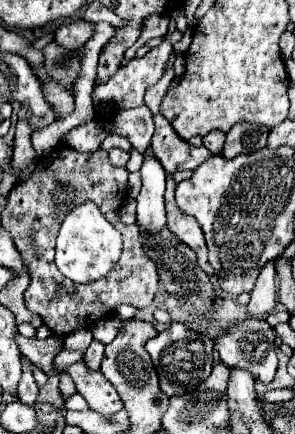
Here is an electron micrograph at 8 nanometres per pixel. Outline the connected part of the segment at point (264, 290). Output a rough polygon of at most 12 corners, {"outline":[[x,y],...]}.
{"outline":[[275,262],[265,264],[247,304],[249,316],[275,310]]}

